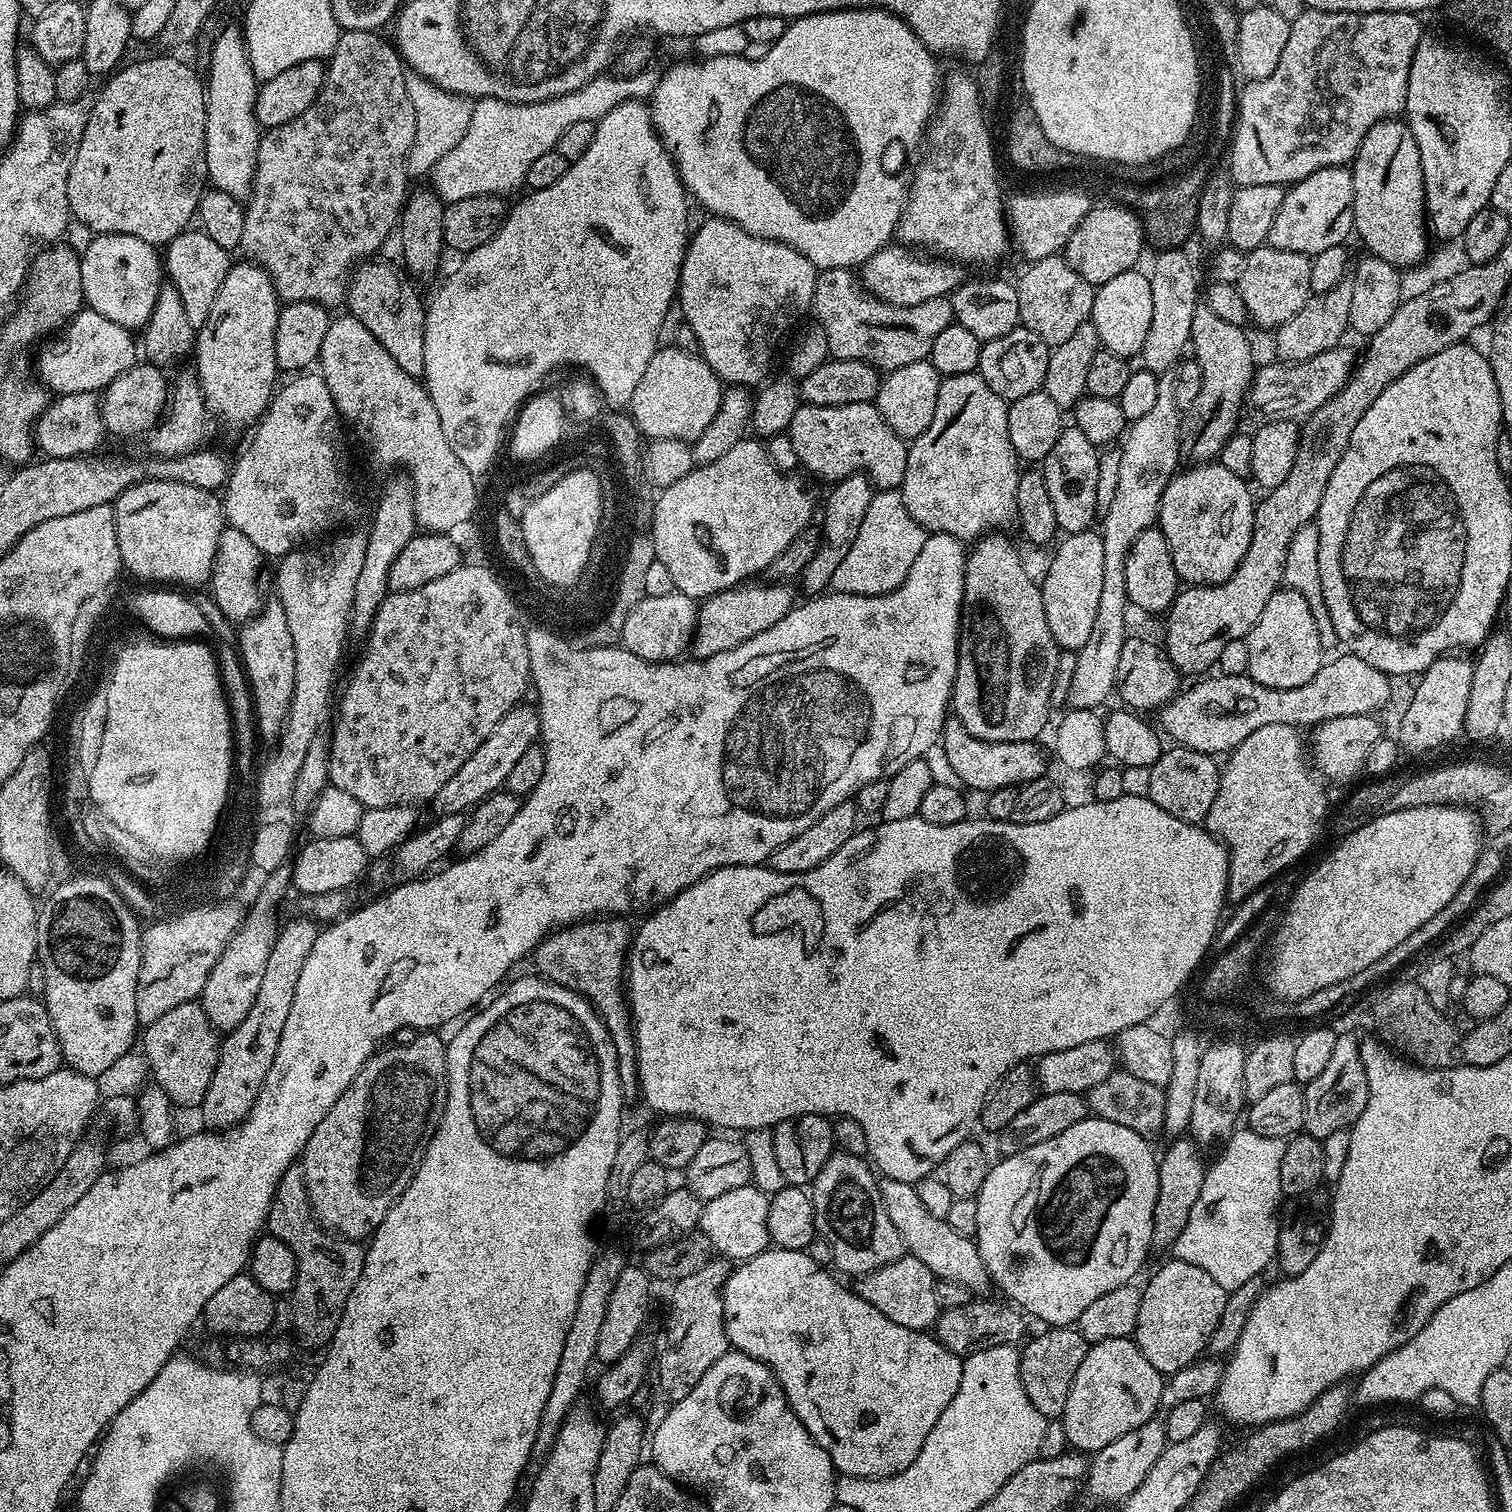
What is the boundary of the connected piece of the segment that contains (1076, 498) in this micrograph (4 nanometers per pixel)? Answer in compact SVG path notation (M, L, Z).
M1075 426L1061 427L1058 442L1054 442L1054 450L1050 450L1050 454L1042 462L1046 490L1050 490L1050 503L1054 506L1056 526L1061 533L1086 532L1097 523L1099 461L1097 445L1092 444L1090 438L1082 434L1082 430Z

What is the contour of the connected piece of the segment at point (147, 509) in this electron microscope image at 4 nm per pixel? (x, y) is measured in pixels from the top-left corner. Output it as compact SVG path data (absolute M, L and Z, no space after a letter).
M145 478L130 487L114 501L116 533L120 563L140 580L157 580L160 586L209 583L212 563L216 557L216 541L226 527L222 500L216 492L207 492L198 486L190 486L173 480Z

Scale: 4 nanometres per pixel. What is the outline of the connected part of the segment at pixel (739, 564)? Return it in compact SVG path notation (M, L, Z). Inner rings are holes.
M740 439L716 461L693 467L686 478L663 489L654 500L652 541L656 547L656 559L670 570L676 591L697 602L743 585L749 579L747 576L755 572L756 575L763 573L774 558L788 549L797 534L813 523L812 511L818 508L818 500L816 504L799 475L781 472L768 456L767 447L759 439L751 439Z

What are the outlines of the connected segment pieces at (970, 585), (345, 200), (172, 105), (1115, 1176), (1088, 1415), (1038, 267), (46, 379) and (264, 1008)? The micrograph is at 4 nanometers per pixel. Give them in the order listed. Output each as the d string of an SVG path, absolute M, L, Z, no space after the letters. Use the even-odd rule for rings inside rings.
M993 530L980 537L971 545L964 562L964 604L960 608L960 653L958 654L958 666L956 667L956 686L952 690L951 707L954 709L955 719L970 730L970 734L979 740L990 742L1018 742L1019 740L1035 741L1036 735L1048 724L1048 704L1053 703L1052 683L1056 681L1056 672L1060 668L1061 649L1054 642L1054 634L1050 634L1050 626L1046 626L1046 610L1042 606L1042 594L1040 584L1032 581L1026 565L1020 561L1020 552L1004 537L1005 533ZM1024 672L1025 684L1020 688L1020 680L1016 675Z
M366 30L341 31L340 40L336 43L336 49L326 64L324 85L314 98L314 102L298 118L286 122L277 128L269 128L260 137L258 146L258 158L256 159L256 173L252 179L252 194L246 204L244 214L244 229L242 230L242 242L239 251L245 252L247 259L253 264L259 264L266 270L266 274L272 280L276 288L276 295L281 301L293 304L294 302L319 302L325 306L333 306L345 299L350 273L357 266L365 263L384 243L388 235L393 235L397 227L401 212L404 211L404 202L410 195L410 177L406 157L410 146L414 142L414 130L416 119L414 118L414 106L410 103L410 94L406 94L406 65L397 49L391 43L388 44L380 37L379 31L367 32Z
M160 54L164 56L152 56L149 60L140 60L137 64L125 63L119 70L111 73L103 81L104 89L96 96L96 101L91 101L88 109L88 121L86 130L82 134L82 142L78 146L78 154L74 154L74 162L70 166L70 178L66 182L66 194L68 195L68 210L73 217L76 216L91 231L96 234L113 232L114 234L130 234L134 238L142 238L142 242L153 246L167 246L175 236L180 235L193 223L200 207L206 185L209 183L206 170L206 84L203 79L196 77L196 72L188 64L175 60L175 55Z
M1087 1118L1078 1122L1074 1126L1070 1126L1068 1130L1063 1130L1057 1136L1050 1138L1049 1140L1038 1142L1037 1145L1030 1146L1028 1149L1024 1149L1021 1152L1014 1153L1012 1156L1005 1156L1003 1158L997 1159L996 1164L993 1163L989 1167L988 1173L986 1174L986 1182L982 1182L980 1187L980 1193L974 1197L978 1202L978 1230L975 1234L975 1242L978 1246L978 1250L982 1254L982 1262L986 1266L988 1275L990 1277L991 1283L996 1284L1005 1292L1007 1299L1011 1301L1015 1307L1023 1310L1029 1317L1037 1316L1040 1320L1045 1320L1043 1323L1048 1326L1072 1326L1077 1323L1079 1316L1092 1302L1097 1301L1098 1298L1102 1297L1102 1294L1106 1294L1107 1291L1115 1290L1123 1284L1131 1284L1136 1280L1136 1271L1144 1264L1144 1259L1147 1258L1148 1252L1153 1251L1152 1247L1152 1231L1154 1230L1154 1202L1158 1202L1158 1170L1160 1165L1158 1163L1157 1153L1152 1153L1152 1148L1145 1137L1140 1136L1134 1130L1130 1130L1126 1126L1118 1126L1118 1122L1110 1122L1109 1120L1101 1120L1099 1118Z
M1127 1336L1120 1338L1107 1338L1105 1341L1098 1341L1089 1347L1086 1358L1082 1358L1082 1366L1078 1366L1078 1374L1074 1374L1074 1386L1070 1386L1070 1398L1066 1398L1066 1410L1062 1417L1062 1425L1064 1424L1064 1436L1069 1440L1073 1449L1079 1450L1084 1454L1095 1454L1102 1450L1102 1446L1110 1446L1110 1442L1115 1442L1117 1438L1122 1438L1122 1434L1130 1434L1130 1430L1138 1430L1138 1426L1142 1426L1146 1422L1150 1422L1156 1415L1156 1411L1161 1411L1162 1405L1160 1399L1164 1393L1165 1377L1158 1370L1154 1370L1154 1366L1150 1366L1150 1362L1146 1362L1146 1354L1142 1354L1142 1350L1136 1345L1135 1339Z
M1060 254L1033 260L1027 267L1016 284L1021 325L1038 334L1038 338L1050 346L1066 342L1078 326L1091 321L1096 288Z
M81 310L75 318L64 325L59 334L53 335L39 349L39 352L41 352L38 379L52 394L99 393L107 388L110 382L114 382L114 378L118 378L118 374L122 374L127 368L131 368L133 364L137 363L138 344L137 341L136 344L132 341L132 336L133 333L127 328L118 326L118 322L110 322L110 318L102 318L102 314L91 310Z
M305 916L288 920L284 929L279 929L272 941L270 958L266 958L266 970L262 973L262 982L258 985L254 1006L250 1006L250 1014L246 1014L240 1025L223 1037L218 1066L214 1066L214 1078L210 1078L210 1090L206 1090L206 1098L198 1105L198 1112L204 1115L209 1129L228 1130L241 1124L254 1106L266 1082L266 1074L270 1074L270 1062L274 1062L274 1054L278 1054L282 1030L286 1026L290 1006L294 1006L294 990L298 990L302 965L306 963L318 935L317 921Z

